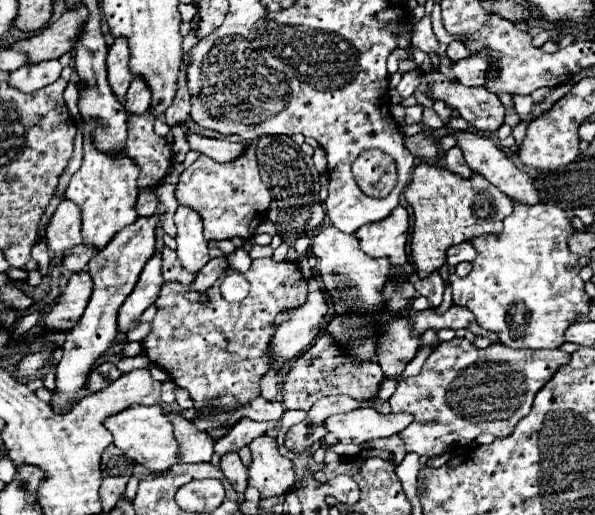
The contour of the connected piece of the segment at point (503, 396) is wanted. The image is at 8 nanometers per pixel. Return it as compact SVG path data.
M465 338L441 342L425 360L421 372L401 380L389 398L393 414L407 412L413 416L413 424L399 432L405 450L435 458L449 448L471 444L481 432L491 432L499 438L509 436L515 424L529 414L535 394L567 360L569 354L561 350L517 350L501 342L489 348L475 348Z

